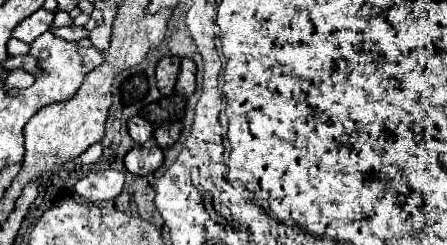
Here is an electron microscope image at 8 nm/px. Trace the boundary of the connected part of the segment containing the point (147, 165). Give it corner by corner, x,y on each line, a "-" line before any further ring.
135,146
125,156
127,172
135,176
147,176
163,164
163,150
159,146

